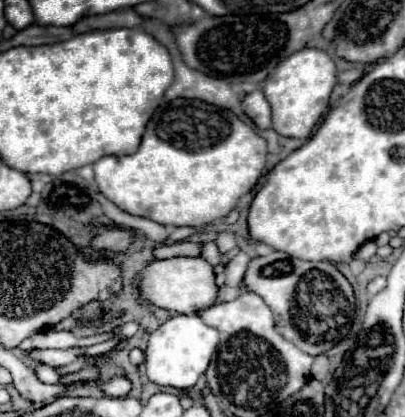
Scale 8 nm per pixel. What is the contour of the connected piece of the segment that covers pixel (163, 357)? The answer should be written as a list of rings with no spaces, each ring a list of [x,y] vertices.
[[[198,314],[168,318],[156,332],[150,334],[146,348],[146,374],[158,386],[172,386],[176,390],[192,388],[206,372],[210,356],[218,344],[218,330],[206,326]]]

